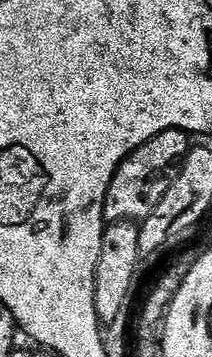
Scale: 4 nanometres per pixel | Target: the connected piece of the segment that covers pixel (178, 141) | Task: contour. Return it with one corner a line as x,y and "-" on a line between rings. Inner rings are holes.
171,129
154,135
154,139
142,143
142,147
128,154
116,168
116,173
108,184
108,190
104,196
105,222
139,223
151,215
154,207
162,203
162,195
166,195
168,184
171,183
184,156
188,154
190,148
188,141
190,141
189,134
183,133
181,129

